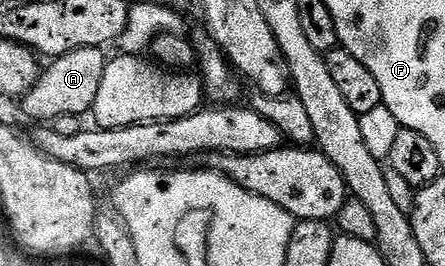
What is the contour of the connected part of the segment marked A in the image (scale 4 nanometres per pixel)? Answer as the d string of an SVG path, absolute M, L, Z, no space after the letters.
M99 46L79 48L52 59L42 69L37 82L20 99L19 105L25 109L26 116L34 118L37 124L51 124L59 116L88 115L95 104L95 96L99 96L106 61L106 51Z

